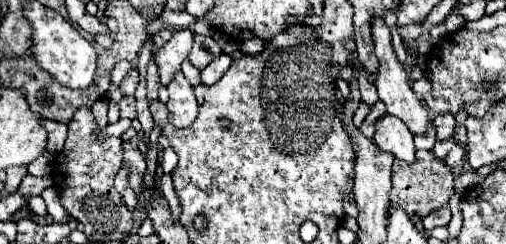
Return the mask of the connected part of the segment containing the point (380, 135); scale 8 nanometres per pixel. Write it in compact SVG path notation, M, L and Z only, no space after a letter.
M385 115L377 121L377 131L373 135L373 143L377 145L377 149L391 153L395 159L407 161L409 165L415 163L415 145L413 145L413 135L411 131L405 127L405 123L401 123L401 119Z

